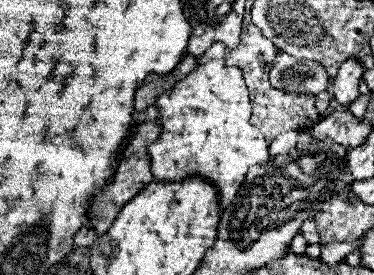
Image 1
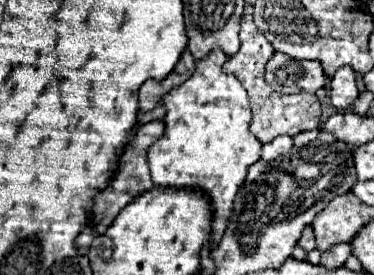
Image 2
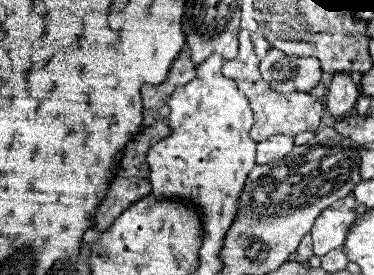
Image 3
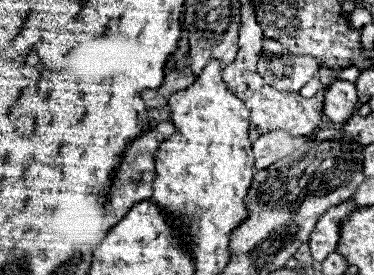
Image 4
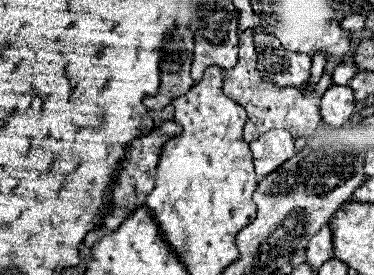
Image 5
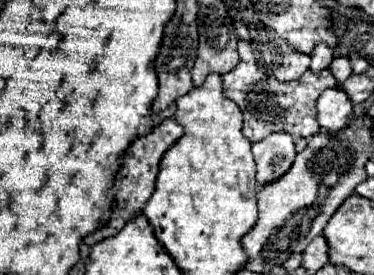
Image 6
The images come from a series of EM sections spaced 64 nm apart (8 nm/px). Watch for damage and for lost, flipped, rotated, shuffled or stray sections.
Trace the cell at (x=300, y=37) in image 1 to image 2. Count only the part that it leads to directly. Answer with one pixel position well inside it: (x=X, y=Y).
(x=309, y=20)

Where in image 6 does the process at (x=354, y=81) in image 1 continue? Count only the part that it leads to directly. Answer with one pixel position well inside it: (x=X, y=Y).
(x=334, y=108)

